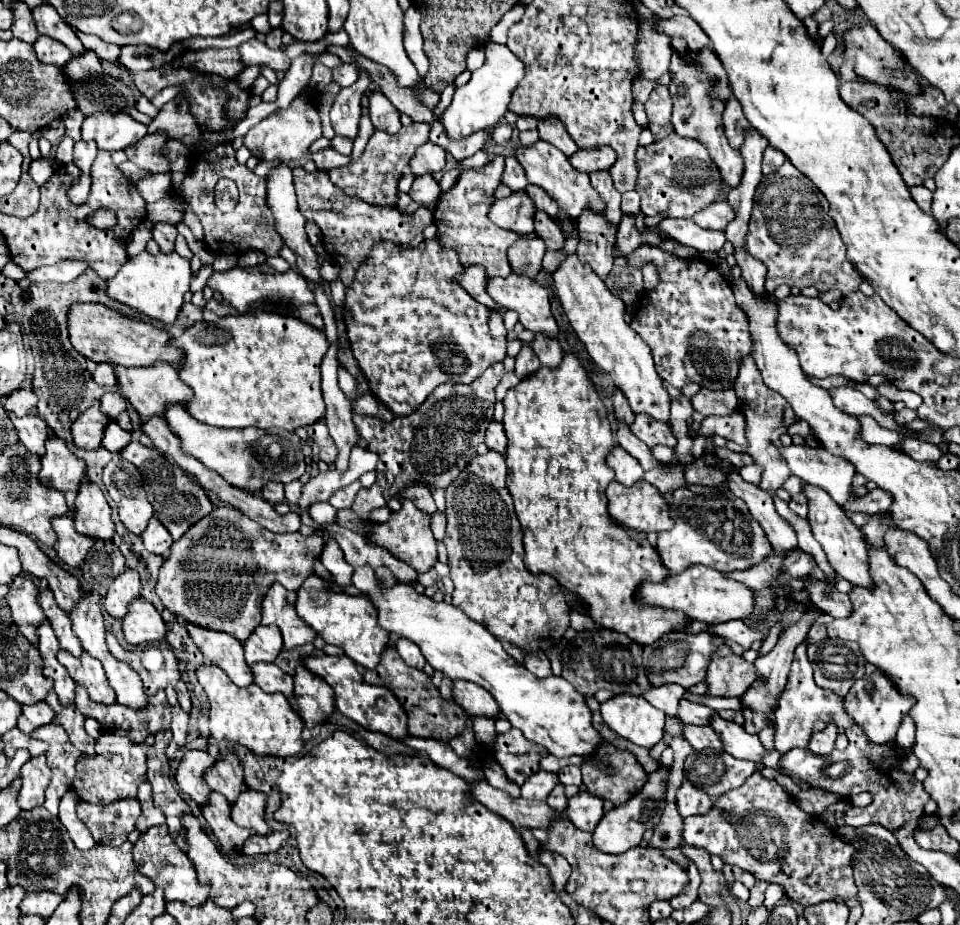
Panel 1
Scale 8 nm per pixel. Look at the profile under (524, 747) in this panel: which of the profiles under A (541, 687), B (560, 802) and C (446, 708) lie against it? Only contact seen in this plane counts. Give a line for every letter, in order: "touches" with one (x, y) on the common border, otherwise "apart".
A: touches (529, 739)
B: apart
C: apart

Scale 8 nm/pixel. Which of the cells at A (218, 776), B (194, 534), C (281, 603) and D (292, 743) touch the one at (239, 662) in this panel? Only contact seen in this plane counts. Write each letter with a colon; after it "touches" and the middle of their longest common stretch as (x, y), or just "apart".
A: apart
B: touches (215, 630)
C: apart
D: touches (228, 675)

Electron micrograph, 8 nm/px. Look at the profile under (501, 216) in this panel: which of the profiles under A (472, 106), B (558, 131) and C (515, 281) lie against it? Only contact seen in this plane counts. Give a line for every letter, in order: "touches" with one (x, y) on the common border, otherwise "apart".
A: apart
B: apart
C: apart

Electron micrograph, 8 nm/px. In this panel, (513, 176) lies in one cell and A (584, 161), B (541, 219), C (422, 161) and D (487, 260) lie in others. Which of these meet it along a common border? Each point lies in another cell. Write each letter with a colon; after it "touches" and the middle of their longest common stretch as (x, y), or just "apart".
A: apart
B: apart
C: apart
D: touches (503, 171)

